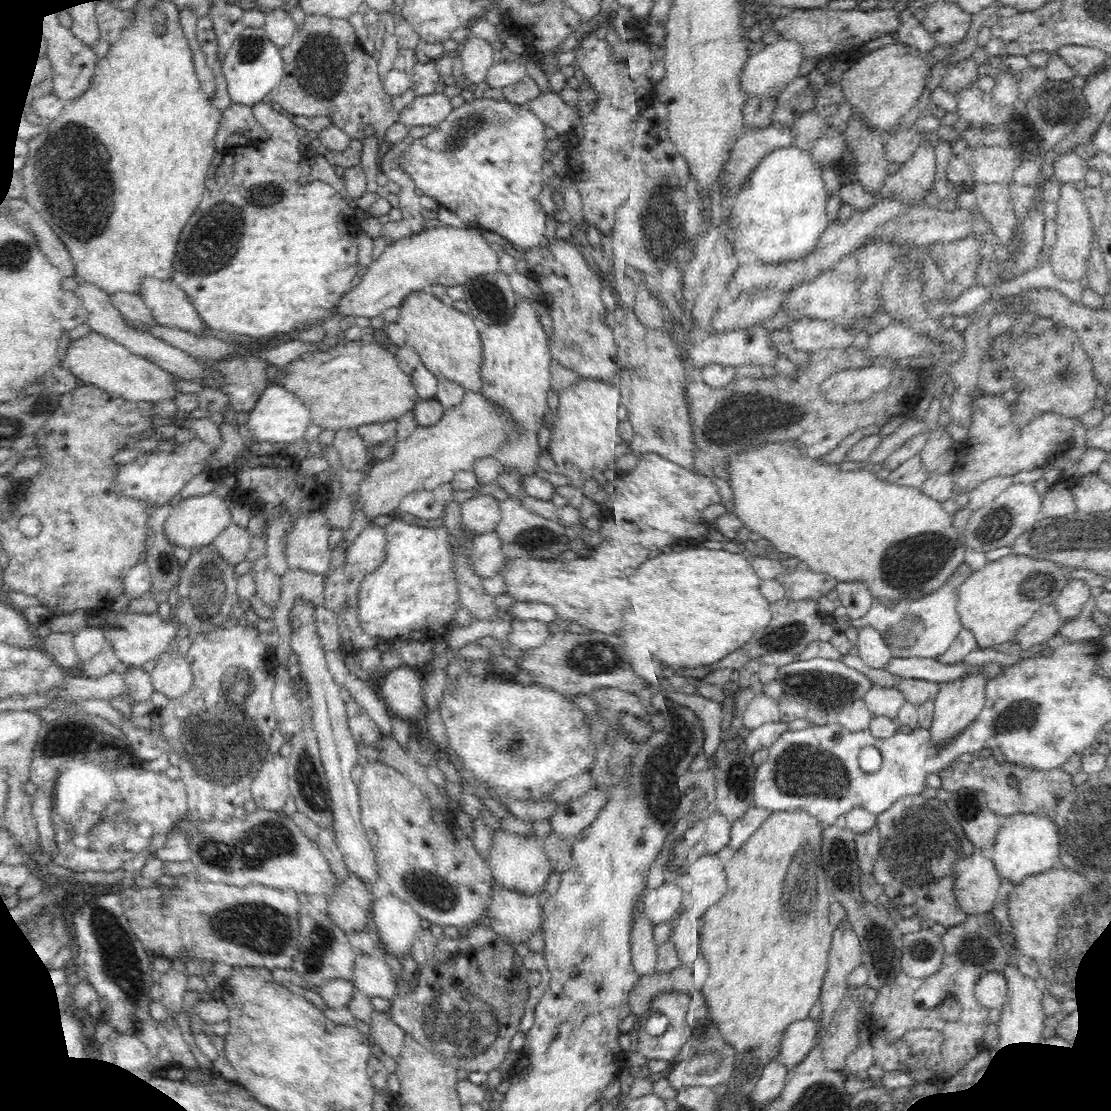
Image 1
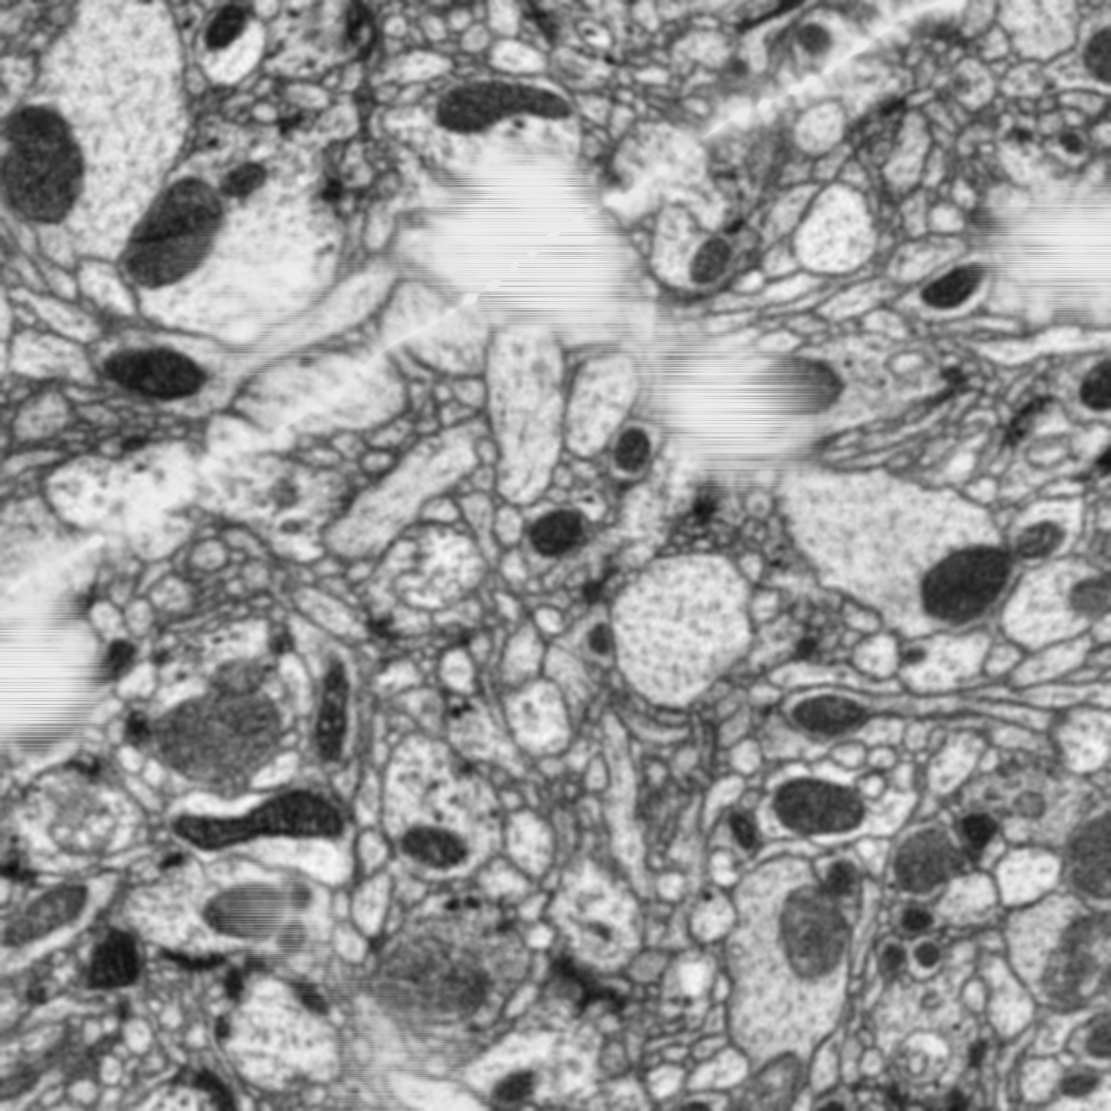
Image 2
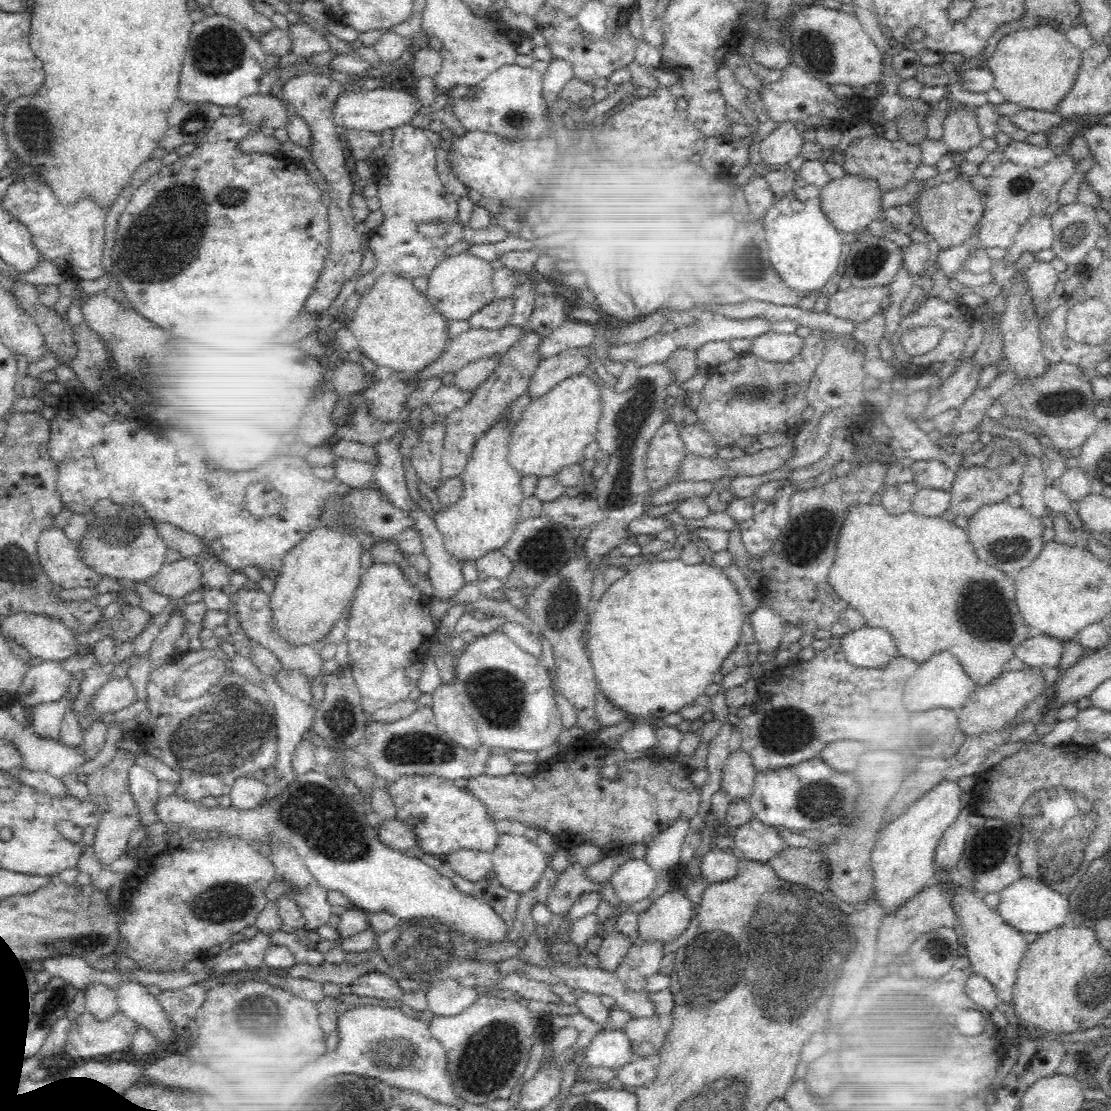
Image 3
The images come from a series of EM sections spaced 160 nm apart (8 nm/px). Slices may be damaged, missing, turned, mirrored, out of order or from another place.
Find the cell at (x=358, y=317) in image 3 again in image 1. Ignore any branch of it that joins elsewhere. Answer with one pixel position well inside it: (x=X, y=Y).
(x=446, y=341)

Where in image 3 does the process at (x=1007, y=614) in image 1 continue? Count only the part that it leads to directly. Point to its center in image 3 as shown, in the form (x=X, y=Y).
(x=1066, y=589)

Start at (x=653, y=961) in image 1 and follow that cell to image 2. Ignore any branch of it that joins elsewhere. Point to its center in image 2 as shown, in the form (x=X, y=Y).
(x=627, y=835)

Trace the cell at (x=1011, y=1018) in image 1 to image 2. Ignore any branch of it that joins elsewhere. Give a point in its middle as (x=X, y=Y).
(x=1009, y=1010)

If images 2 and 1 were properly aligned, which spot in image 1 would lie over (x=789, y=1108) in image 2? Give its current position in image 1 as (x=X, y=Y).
(x=761, y=1101)

